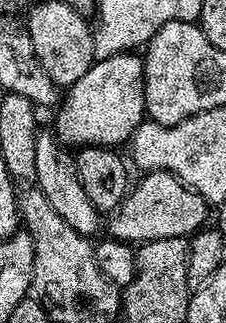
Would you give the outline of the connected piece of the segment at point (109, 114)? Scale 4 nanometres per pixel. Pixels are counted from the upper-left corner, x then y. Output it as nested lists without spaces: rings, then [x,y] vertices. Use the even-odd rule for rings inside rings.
[[[122,53],[96,60],[87,73],[64,92],[56,111],[55,134],[70,148],[113,149],[118,146],[116,143],[128,144],[146,118],[144,58],[137,53]]]

